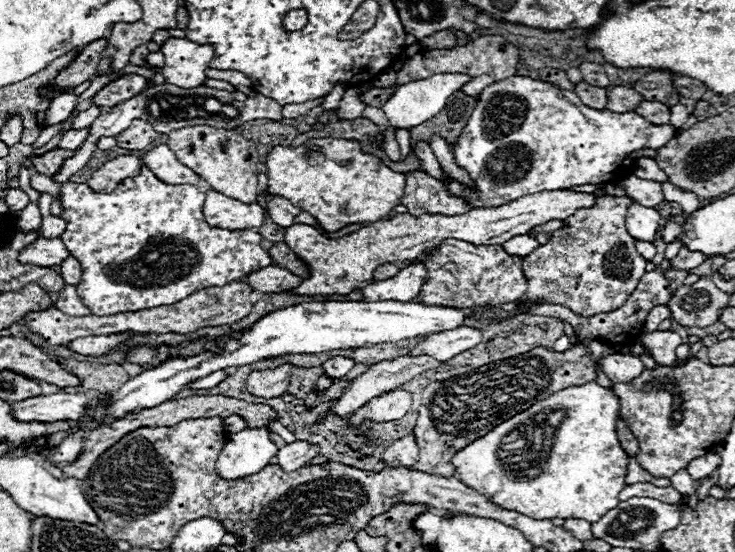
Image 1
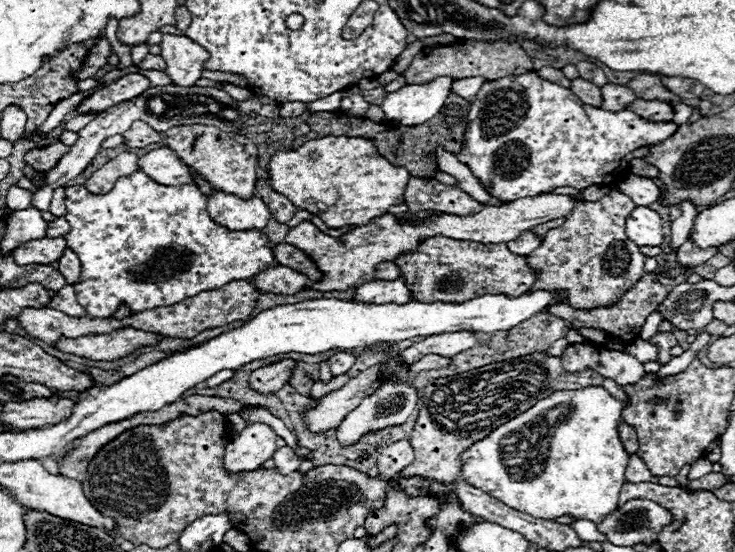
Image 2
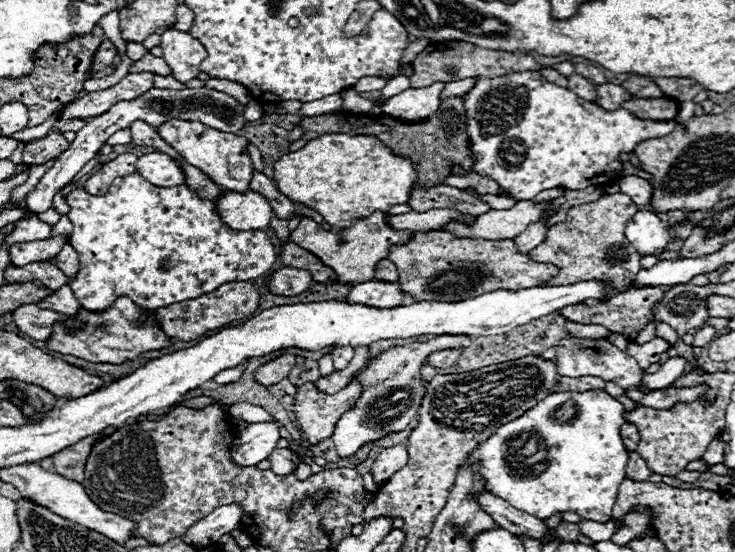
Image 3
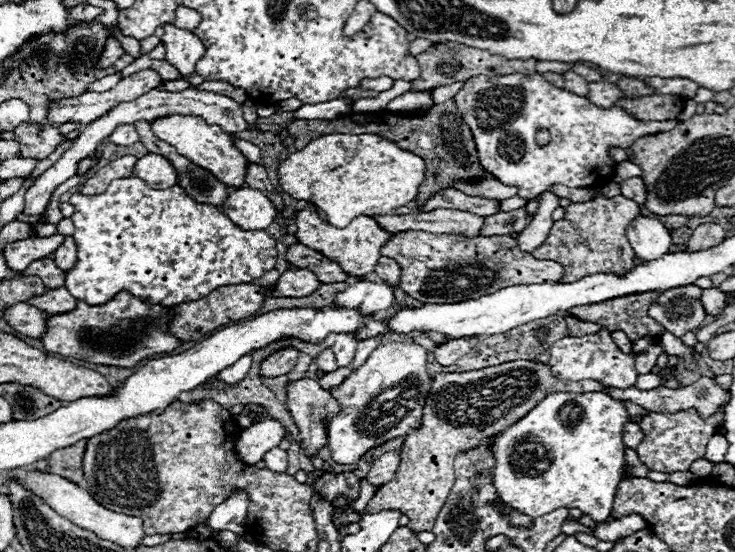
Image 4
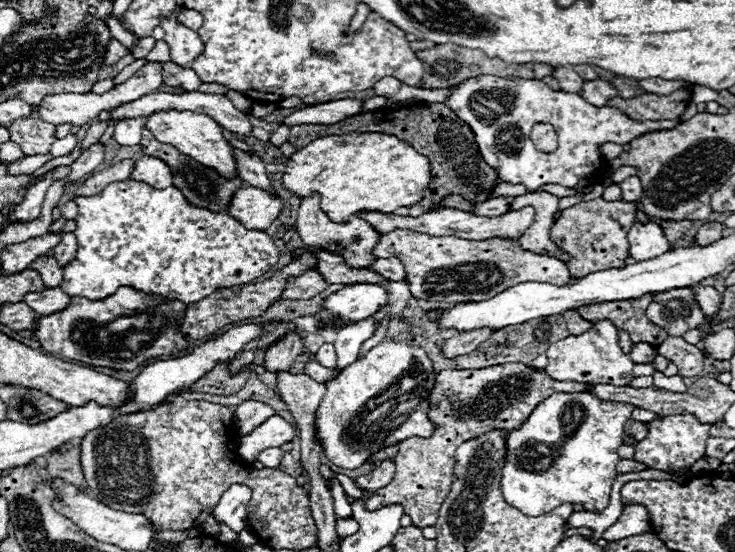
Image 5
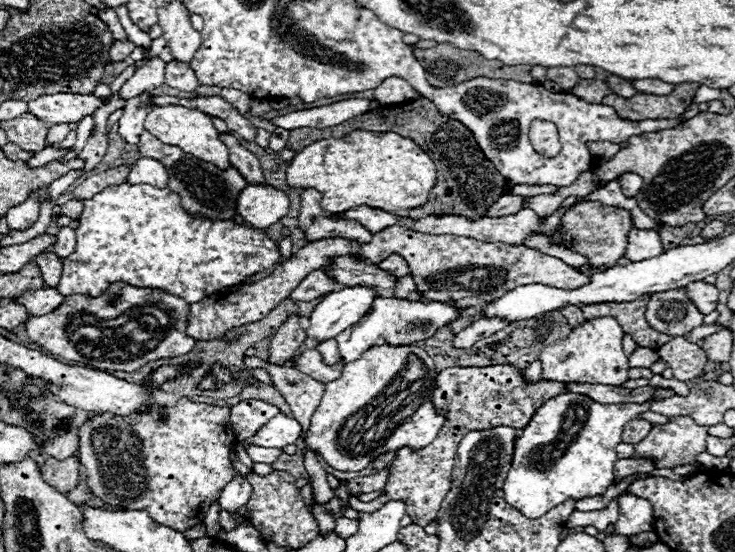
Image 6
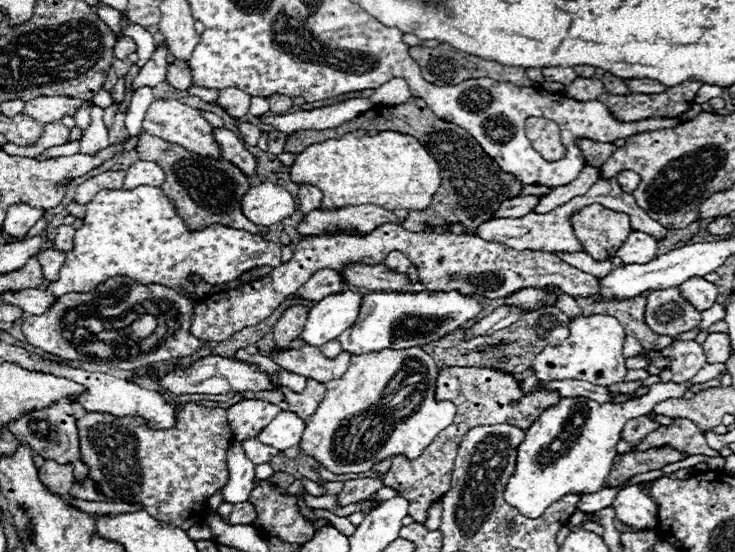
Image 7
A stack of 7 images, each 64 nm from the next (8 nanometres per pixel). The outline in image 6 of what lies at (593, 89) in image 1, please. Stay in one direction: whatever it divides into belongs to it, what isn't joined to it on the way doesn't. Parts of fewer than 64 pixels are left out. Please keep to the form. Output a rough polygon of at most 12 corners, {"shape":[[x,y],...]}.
{"shape":[[548,68],[548,80],[570,92],[580,82],[574,68]]}

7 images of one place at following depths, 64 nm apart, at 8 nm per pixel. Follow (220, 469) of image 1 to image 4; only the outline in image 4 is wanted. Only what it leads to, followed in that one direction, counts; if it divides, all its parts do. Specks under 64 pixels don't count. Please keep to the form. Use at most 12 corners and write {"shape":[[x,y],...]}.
{"shape":[[264,420],[240,432],[236,458],[254,466],[286,436],[278,420]]}

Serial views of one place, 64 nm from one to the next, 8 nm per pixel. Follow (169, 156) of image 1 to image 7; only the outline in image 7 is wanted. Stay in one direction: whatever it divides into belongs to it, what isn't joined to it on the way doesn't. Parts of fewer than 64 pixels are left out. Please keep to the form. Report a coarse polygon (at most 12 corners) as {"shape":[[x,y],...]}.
{"shape":[[138,160],[126,170],[124,188],[162,186],[156,162]]}

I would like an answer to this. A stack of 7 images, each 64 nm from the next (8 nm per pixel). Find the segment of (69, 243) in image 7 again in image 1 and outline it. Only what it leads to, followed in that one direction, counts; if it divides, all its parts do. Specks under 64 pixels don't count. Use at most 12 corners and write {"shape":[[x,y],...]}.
{"shape":[[74,256],[60,264],[66,284],[80,284],[82,268]]}

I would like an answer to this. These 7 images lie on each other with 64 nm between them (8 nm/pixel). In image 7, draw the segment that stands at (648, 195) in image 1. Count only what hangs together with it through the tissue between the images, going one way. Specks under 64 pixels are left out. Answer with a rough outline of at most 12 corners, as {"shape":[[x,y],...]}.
{"shape":[[632,170],[616,176],[624,192],[632,194],[640,184],[640,176]]}

